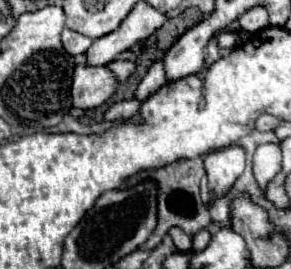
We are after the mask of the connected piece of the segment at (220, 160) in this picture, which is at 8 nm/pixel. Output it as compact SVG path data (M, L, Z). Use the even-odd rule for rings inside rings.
M236 145L224 147L206 157L204 167L208 173L208 189L214 199L222 199L232 189L244 171L244 161L244 151Z

